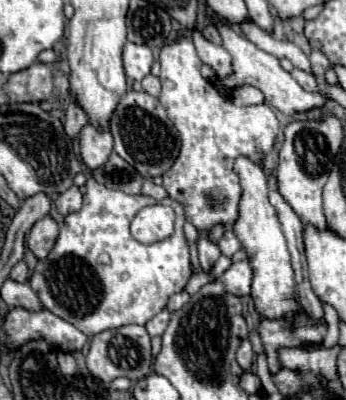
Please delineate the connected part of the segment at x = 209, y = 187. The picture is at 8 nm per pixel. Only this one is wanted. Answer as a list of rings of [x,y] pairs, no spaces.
[[[177,37],[173,43],[165,45],[159,63],[163,85],[159,103],[167,109],[181,139],[177,161],[167,173],[163,173],[163,187],[173,201],[183,205],[187,221],[199,231],[207,231],[215,225],[233,229],[239,217],[241,199],[241,183],[233,163],[237,157],[247,157],[255,165],[261,165],[267,153],[275,147],[279,121],[269,105],[237,107],[233,101],[227,101],[227,97],[201,75],[203,63],[199,61],[189,37]]]

